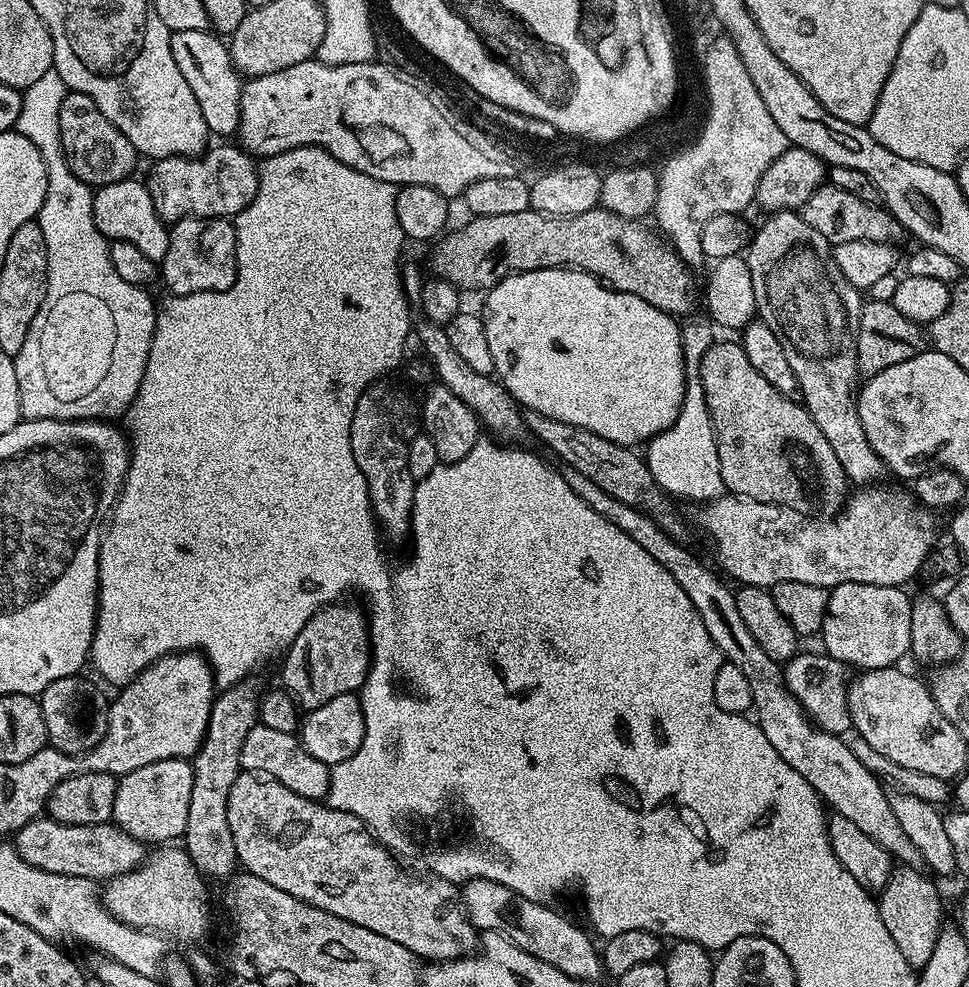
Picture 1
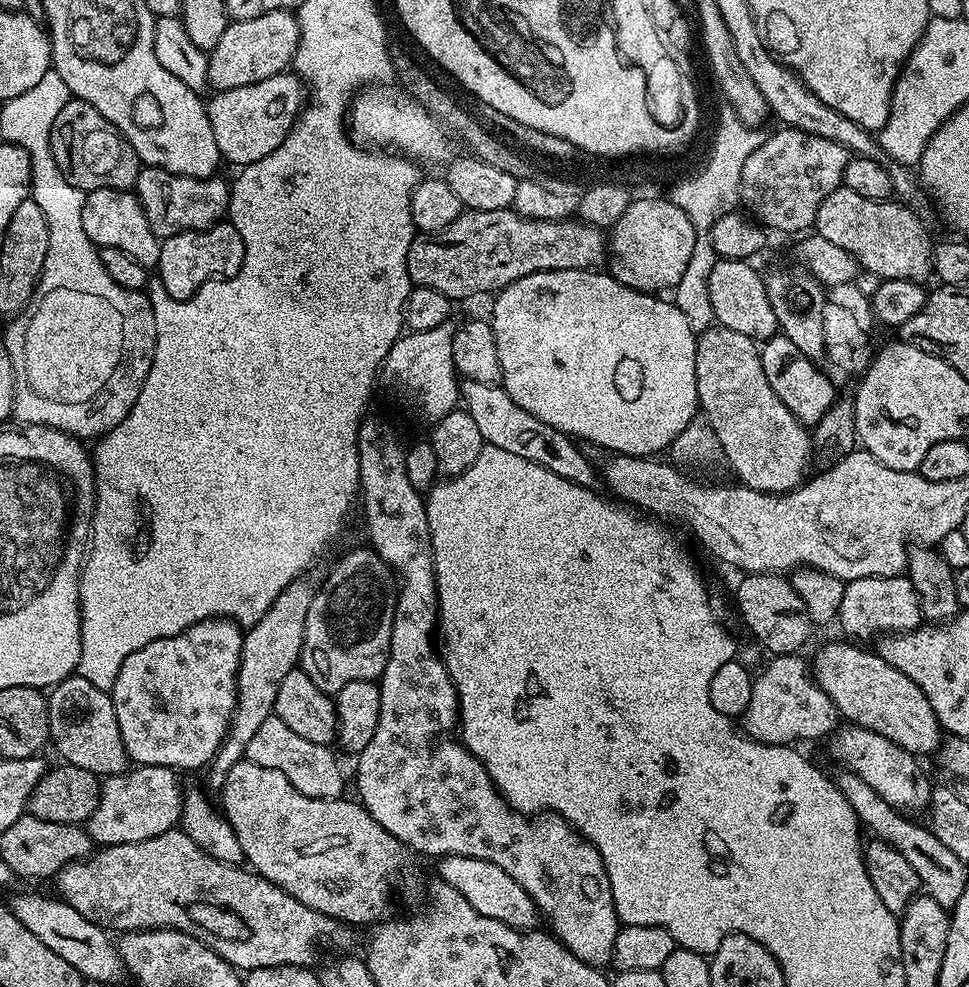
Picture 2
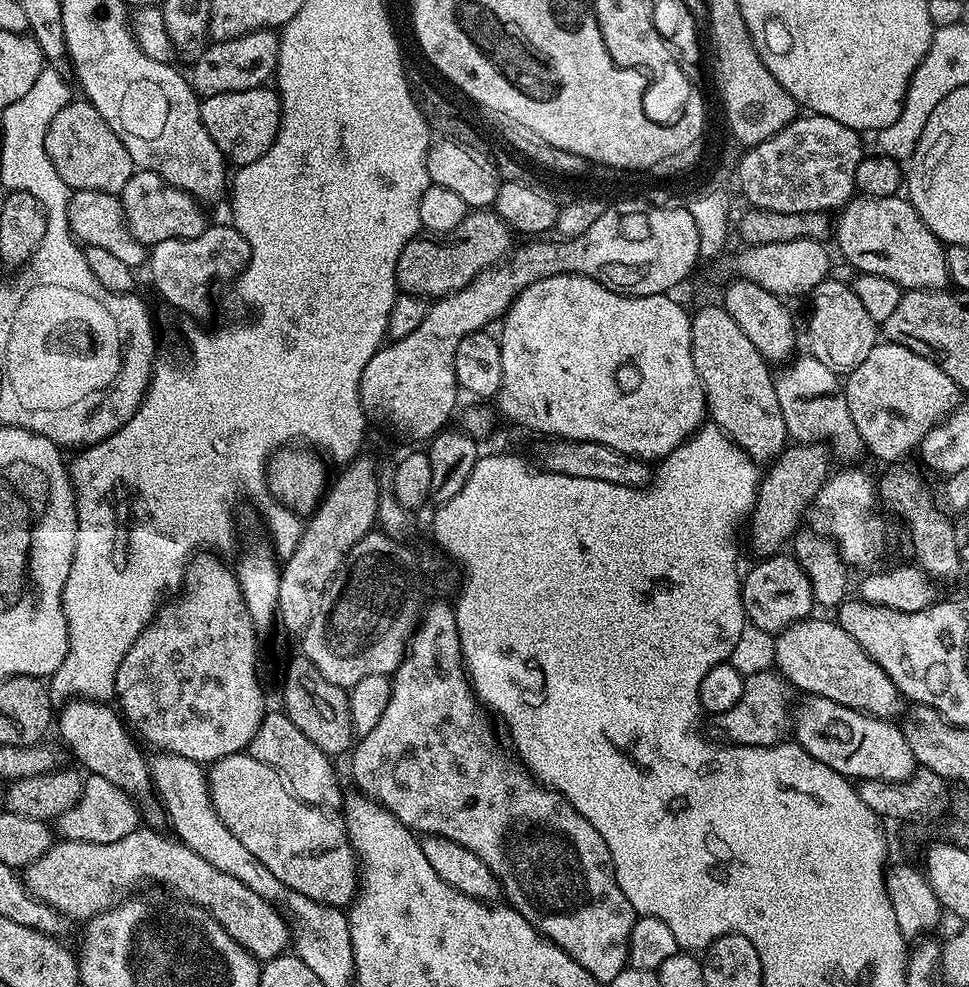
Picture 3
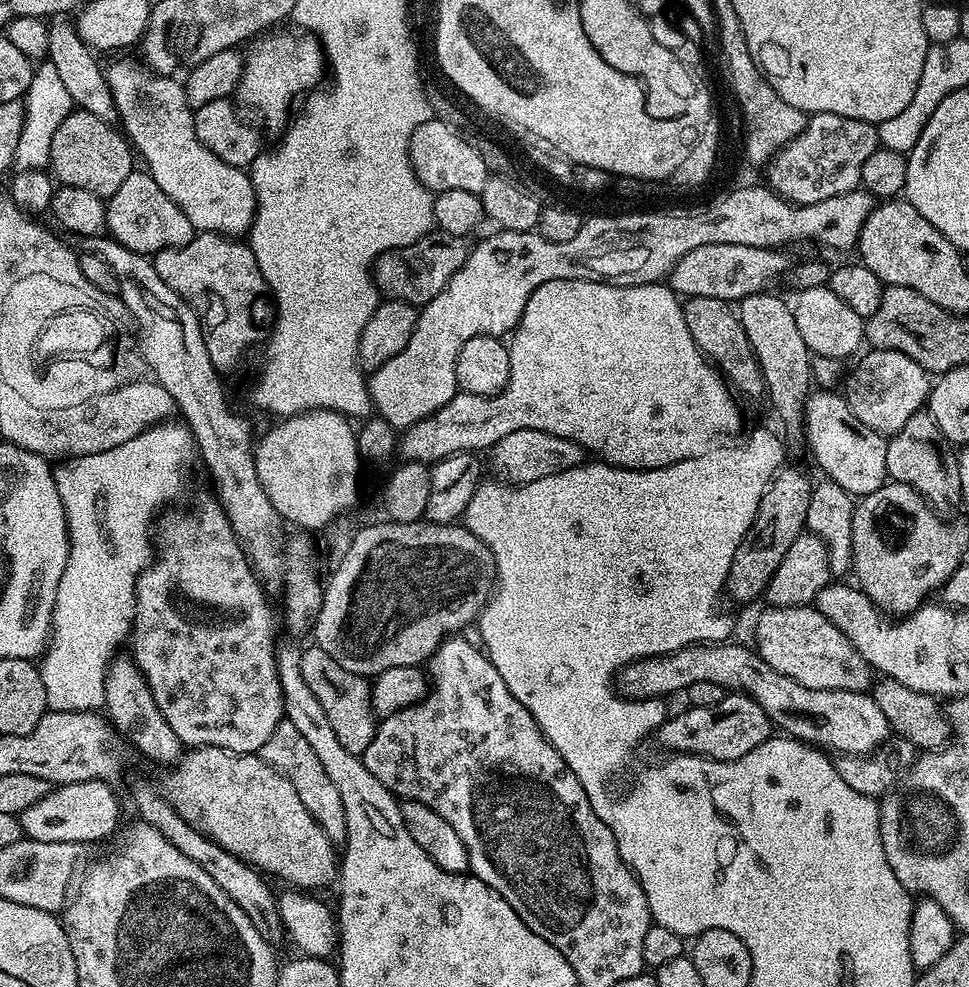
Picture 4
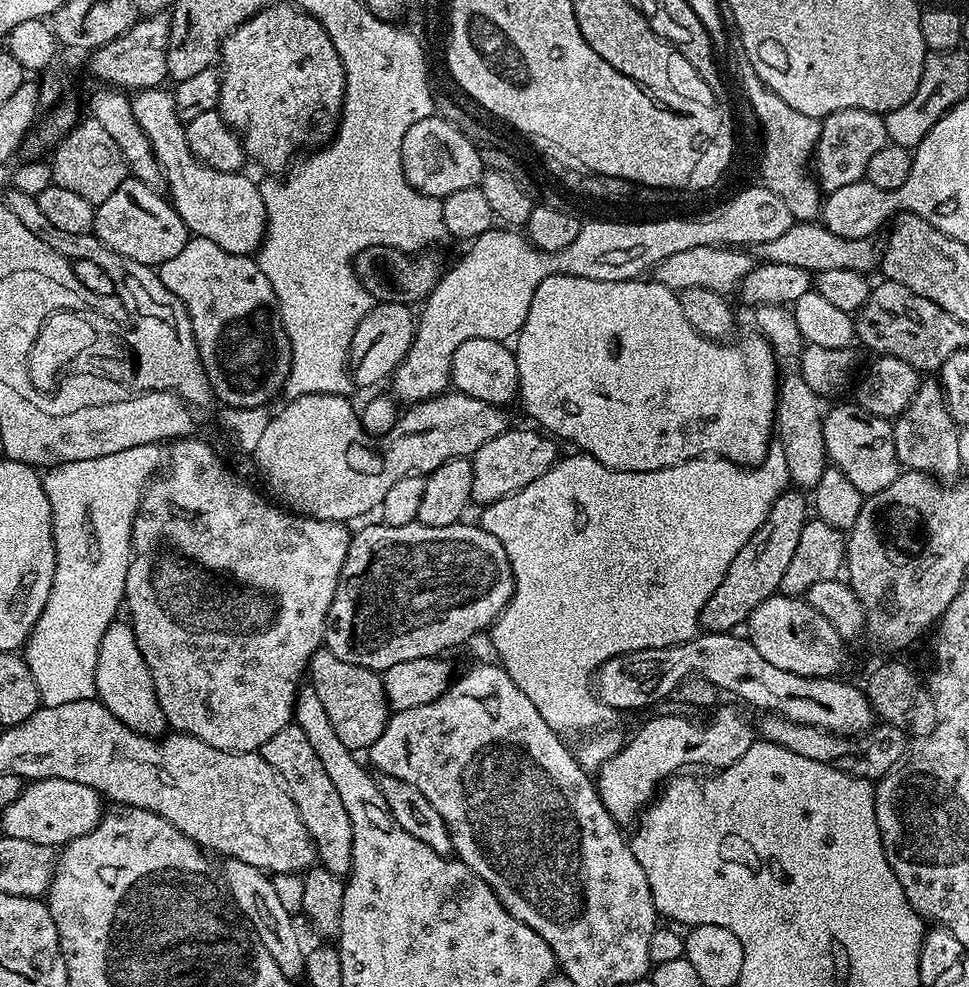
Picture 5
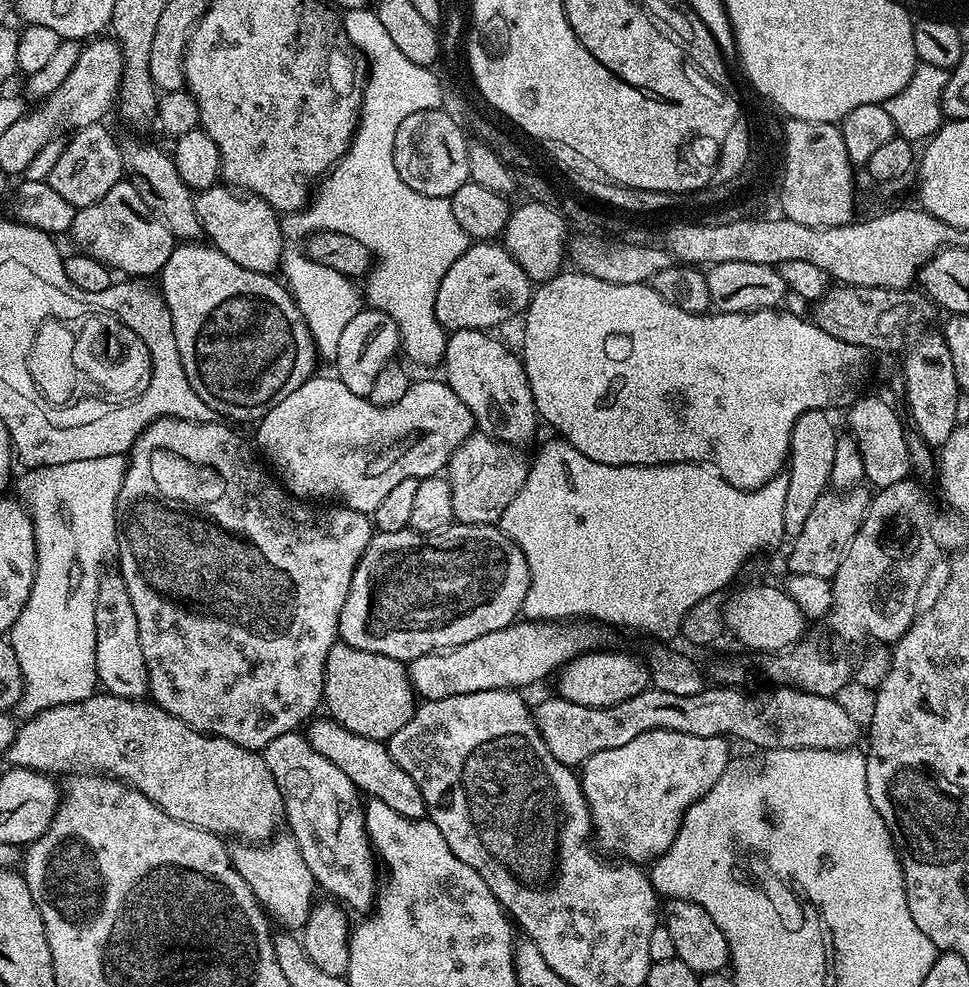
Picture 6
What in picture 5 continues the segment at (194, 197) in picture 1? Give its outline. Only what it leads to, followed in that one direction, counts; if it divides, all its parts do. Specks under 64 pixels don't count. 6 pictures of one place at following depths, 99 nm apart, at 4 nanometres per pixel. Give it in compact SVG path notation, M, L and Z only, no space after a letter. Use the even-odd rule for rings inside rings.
M131 178L122 182L106 202L95 205L96 217L92 219L92 232L110 250L122 254L122 258L134 258L134 262L159 266L165 264L190 239L188 228L176 213L167 195L150 190L140 180Z

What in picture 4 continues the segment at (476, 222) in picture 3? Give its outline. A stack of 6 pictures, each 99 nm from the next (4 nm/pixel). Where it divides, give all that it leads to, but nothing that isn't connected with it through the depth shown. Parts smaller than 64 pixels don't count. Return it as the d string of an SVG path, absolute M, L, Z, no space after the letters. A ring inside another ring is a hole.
M433 230L428 235L418 238L410 246L405 248L393 248L391 252L383 252L376 259L374 265L374 279L376 282L377 293L381 297L389 300L404 300L413 306L423 306L439 294L448 285L450 278L458 274L458 270L466 262L470 251L469 241L462 236L451 236L439 230Z

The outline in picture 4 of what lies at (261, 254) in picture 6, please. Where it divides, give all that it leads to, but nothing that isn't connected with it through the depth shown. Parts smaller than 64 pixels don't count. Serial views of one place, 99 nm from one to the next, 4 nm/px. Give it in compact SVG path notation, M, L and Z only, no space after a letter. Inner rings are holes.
M116 60L112 65L106 68L106 77L108 79L108 86L110 94L112 95L112 102L116 107L116 114L118 117L119 127L122 129L125 137L130 141L133 149L144 159L143 167L152 175L154 182L158 182L158 186L162 186L162 191L165 192L166 198L170 198L182 210L182 214L186 214L186 218L190 218L190 222L196 227L197 233L202 232L219 232L222 236L230 236L233 238L240 238L251 229L252 218L256 212L256 195L252 190L251 175L245 169L235 168L226 162L222 162L222 158L218 158L218 154L214 154L214 150L206 150L206 146L202 146L202 142L198 142L198 134L194 134L194 118L193 107L188 103L186 94L184 93L184 85L178 79L172 76L160 76L157 72L153 72L147 63L141 62L139 64L136 60Z

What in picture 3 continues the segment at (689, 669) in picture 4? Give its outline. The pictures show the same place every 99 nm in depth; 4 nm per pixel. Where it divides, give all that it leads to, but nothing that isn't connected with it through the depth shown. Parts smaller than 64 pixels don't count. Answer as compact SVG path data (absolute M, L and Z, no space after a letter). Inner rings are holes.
M805 695L803 699L804 705L794 712L794 740L818 762L856 782L885 780L899 784L912 779L918 767L916 759L908 739L891 719L866 716L850 706L830 702L830 698Z

